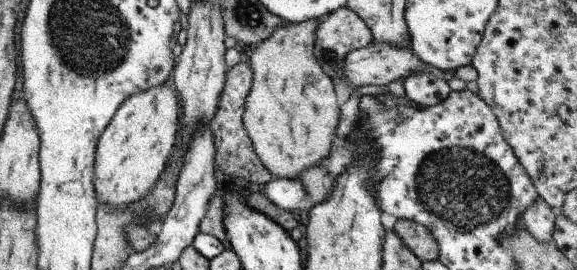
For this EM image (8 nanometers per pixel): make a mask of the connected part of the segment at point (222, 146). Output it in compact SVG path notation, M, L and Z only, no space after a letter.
M239 62L226 71L225 80L218 97L214 116L209 122L213 134L215 155L214 166L221 170L225 181L236 181L242 184L262 184L270 181L273 176L267 172L266 167L258 160L258 155L251 147L250 139L246 134L241 116L246 95L251 87L251 68L244 62Z

